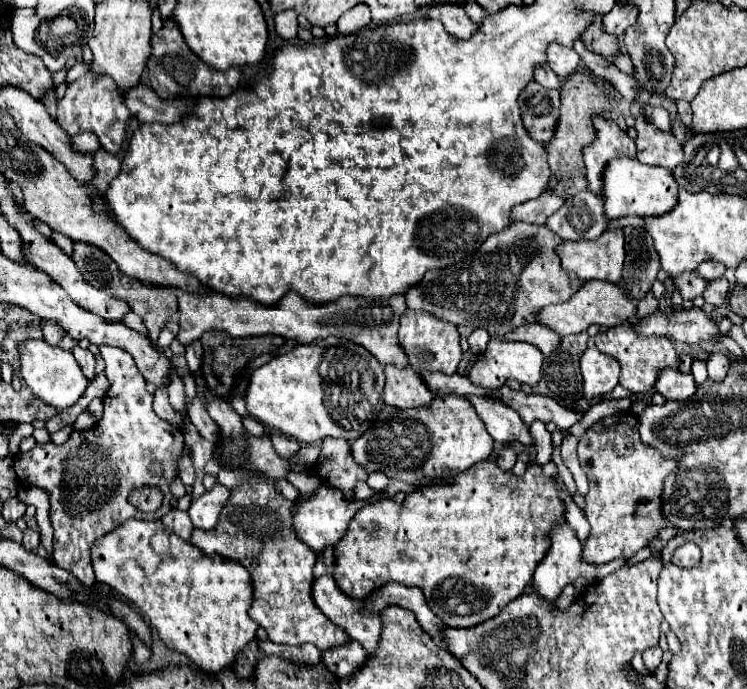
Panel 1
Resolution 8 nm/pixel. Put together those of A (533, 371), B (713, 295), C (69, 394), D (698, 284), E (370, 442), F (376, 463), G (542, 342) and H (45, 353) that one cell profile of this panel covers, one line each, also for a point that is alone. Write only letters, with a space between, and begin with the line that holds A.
A
B
C H
D
E F
G

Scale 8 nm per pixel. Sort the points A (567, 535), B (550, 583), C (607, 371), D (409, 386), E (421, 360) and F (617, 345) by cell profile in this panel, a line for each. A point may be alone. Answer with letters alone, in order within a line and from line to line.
A B
C
D
E
F

